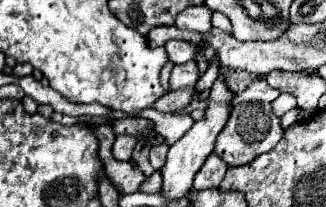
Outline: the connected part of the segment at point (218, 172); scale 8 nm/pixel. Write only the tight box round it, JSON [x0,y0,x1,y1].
[194,152,228,190]

